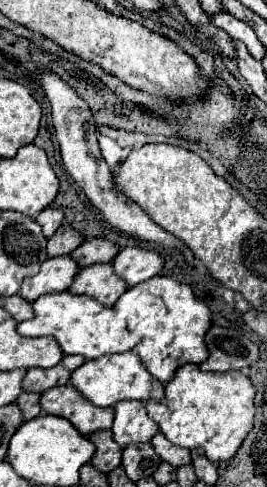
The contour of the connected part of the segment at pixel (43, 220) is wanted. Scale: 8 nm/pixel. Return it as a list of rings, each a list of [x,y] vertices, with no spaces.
[[[46,208],[36,218],[36,222],[42,226],[42,232],[46,238],[50,238],[56,232],[56,228],[62,224],[62,220],[64,220],[62,210],[56,210],[56,208]]]

